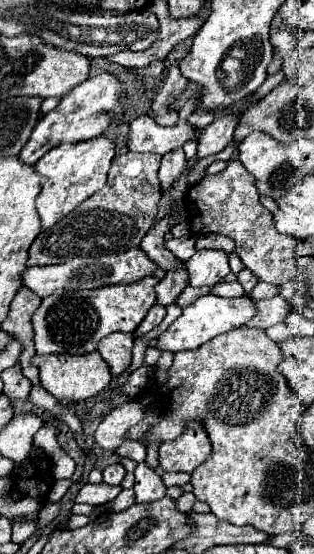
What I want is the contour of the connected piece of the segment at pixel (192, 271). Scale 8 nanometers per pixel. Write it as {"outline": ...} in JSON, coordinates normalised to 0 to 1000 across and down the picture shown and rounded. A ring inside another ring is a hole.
{"outline":[[[631,451],[599,473],[592,487],[605,516],[682,516],[732,495],[726,455],[713,451]]]}

